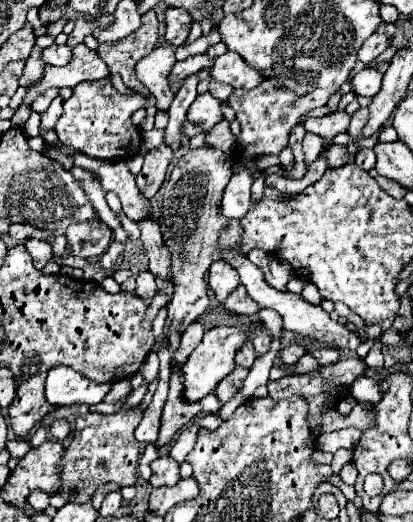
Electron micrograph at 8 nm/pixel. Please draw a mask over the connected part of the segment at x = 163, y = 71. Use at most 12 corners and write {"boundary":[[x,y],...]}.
{"boundary":[[156,46],[136,64],[136,76],[156,96],[158,110],[174,98],[166,80],[174,48]]}

